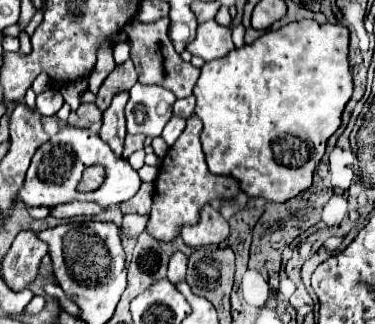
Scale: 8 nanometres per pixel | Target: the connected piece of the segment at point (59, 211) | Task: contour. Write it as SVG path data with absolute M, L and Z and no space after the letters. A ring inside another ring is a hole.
M71 201L71 203L63 203L59 207L53 207L51 209L51 215L53 217L75 217L75 215L97 215L105 211L105 207L101 207L99 203L91 203L91 201Z

